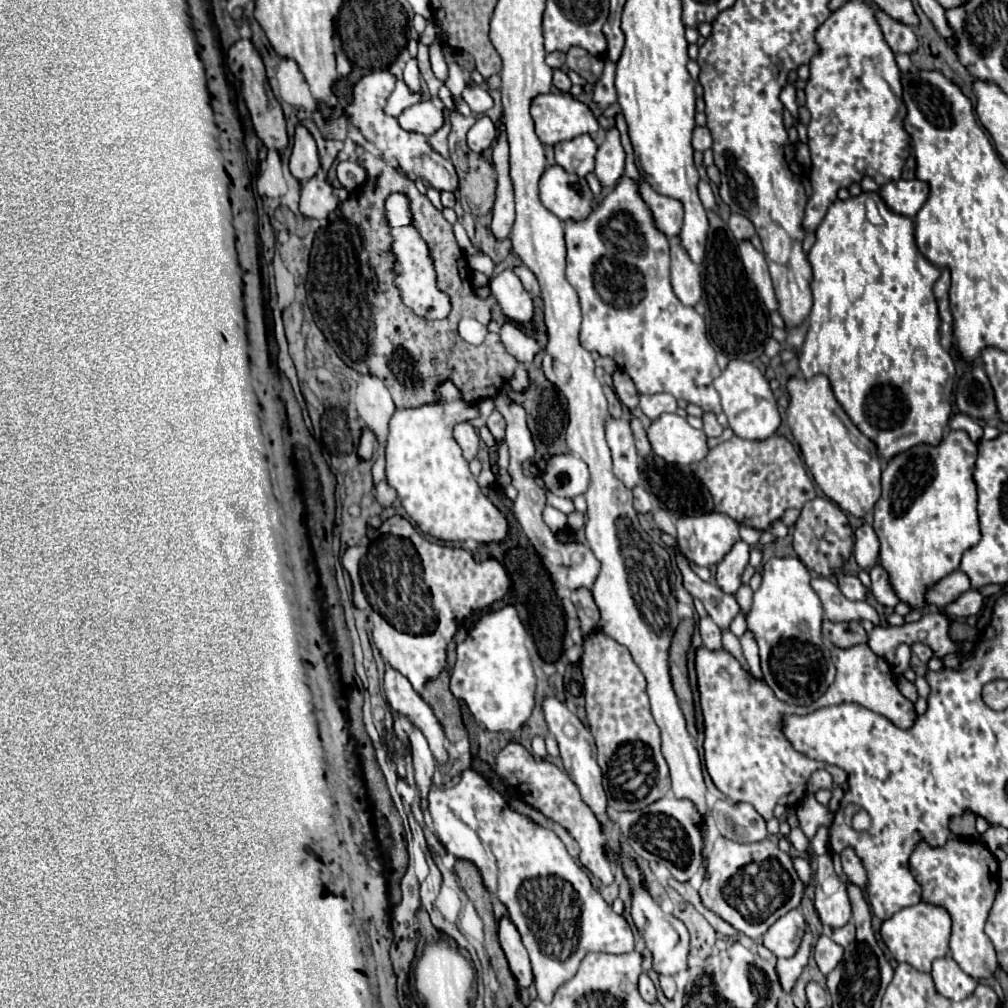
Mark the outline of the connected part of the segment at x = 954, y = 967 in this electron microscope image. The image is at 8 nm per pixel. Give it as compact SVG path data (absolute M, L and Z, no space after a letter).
M950 955L934 961L932 979L934 979L938 993L952 999L952 1001L962 1001L962 999L970 997L978 985L972 977L968 977L958 967L958 963Z

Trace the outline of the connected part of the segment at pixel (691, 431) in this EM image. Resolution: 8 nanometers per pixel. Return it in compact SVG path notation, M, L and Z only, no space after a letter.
M662 413L646 429L652 451L666 463L690 465L706 457L706 435L686 423L676 413Z

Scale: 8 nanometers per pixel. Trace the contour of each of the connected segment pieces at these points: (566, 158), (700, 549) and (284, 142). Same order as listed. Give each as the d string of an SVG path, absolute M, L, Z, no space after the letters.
M578 135L572 141L562 141L554 145L554 159L566 173L576 173L578 177L594 171L596 141L588 135Z
M710 511L698 517L682 515L676 521L678 545L700 567L712 567L738 539L738 523L724 513Z
M238 41L230 47L228 51L228 67L230 71L240 77L242 81L242 93L244 93L244 101L246 101L246 107L250 111L250 117L252 117L252 125L254 125L254 131L258 135L258 139L264 143L266 149L274 149L278 153L282 153L286 147L288 147L288 135L286 135L286 121L284 121L284 115L282 115L282 107L280 103L274 99L270 87L268 87L268 81L266 81L266 73L264 73L264 65L262 65L262 59L260 55L256 53L256 49L252 47L250 41Z

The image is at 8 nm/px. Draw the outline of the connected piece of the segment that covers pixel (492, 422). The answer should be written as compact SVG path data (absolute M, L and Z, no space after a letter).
M494 409L492 411L492 415L488 417L488 429L490 429L490 433L494 435L494 439L500 443L500 439L504 437L504 417Z

